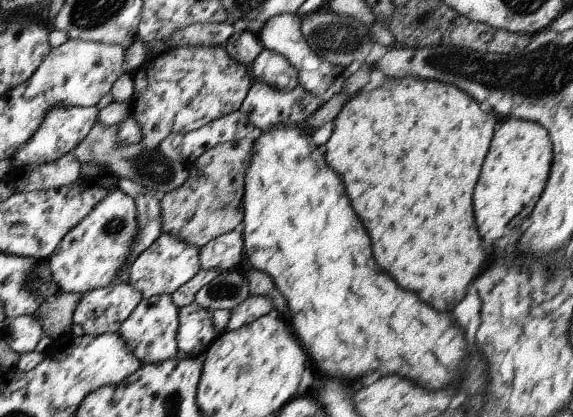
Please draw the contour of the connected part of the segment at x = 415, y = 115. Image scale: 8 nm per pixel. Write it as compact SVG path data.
M392 78L387 80L382 86L374 88L374 90L360 90L351 96L350 100L344 104L340 112L333 119L334 129L331 137L326 144L326 164L332 166L332 170L336 170L344 184L346 184L346 194L352 202L352 208L360 214L358 218L362 220L362 224L368 230L368 236L372 240L372 250L374 250L374 258L378 262L378 266L388 272L404 290L412 290L420 296L422 302L434 306L436 310L444 312L444 310L452 310L454 304L460 302L460 298L464 298L466 294L466 286L468 282L472 282L484 268L484 260L486 254L482 250L482 240L478 236L476 224L474 224L474 212L472 212L472 192L476 186L476 180L480 176L480 168L482 162L488 154L488 149L493 139L494 126L499 117L492 110L483 107L476 100L472 100L468 94L460 92L456 86L450 86L437 80L422 80L422 78Z

